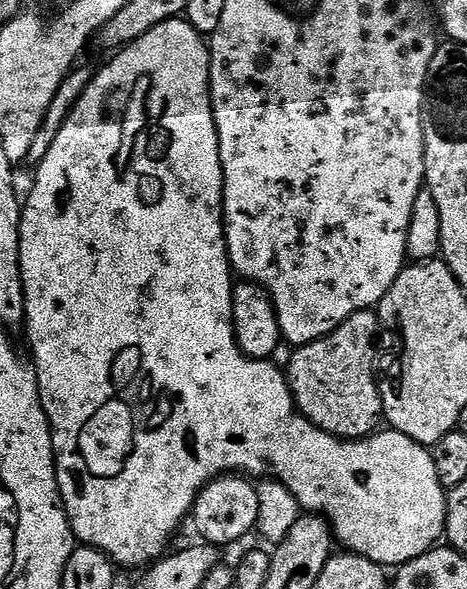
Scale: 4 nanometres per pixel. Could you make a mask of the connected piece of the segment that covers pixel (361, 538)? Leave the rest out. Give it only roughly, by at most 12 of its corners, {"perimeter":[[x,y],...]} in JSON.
{"perimeter":[[209,45],[96,70],[21,211],[74,538],[166,556],[216,477],[442,540],[433,454],[342,439],[233,330]]}

